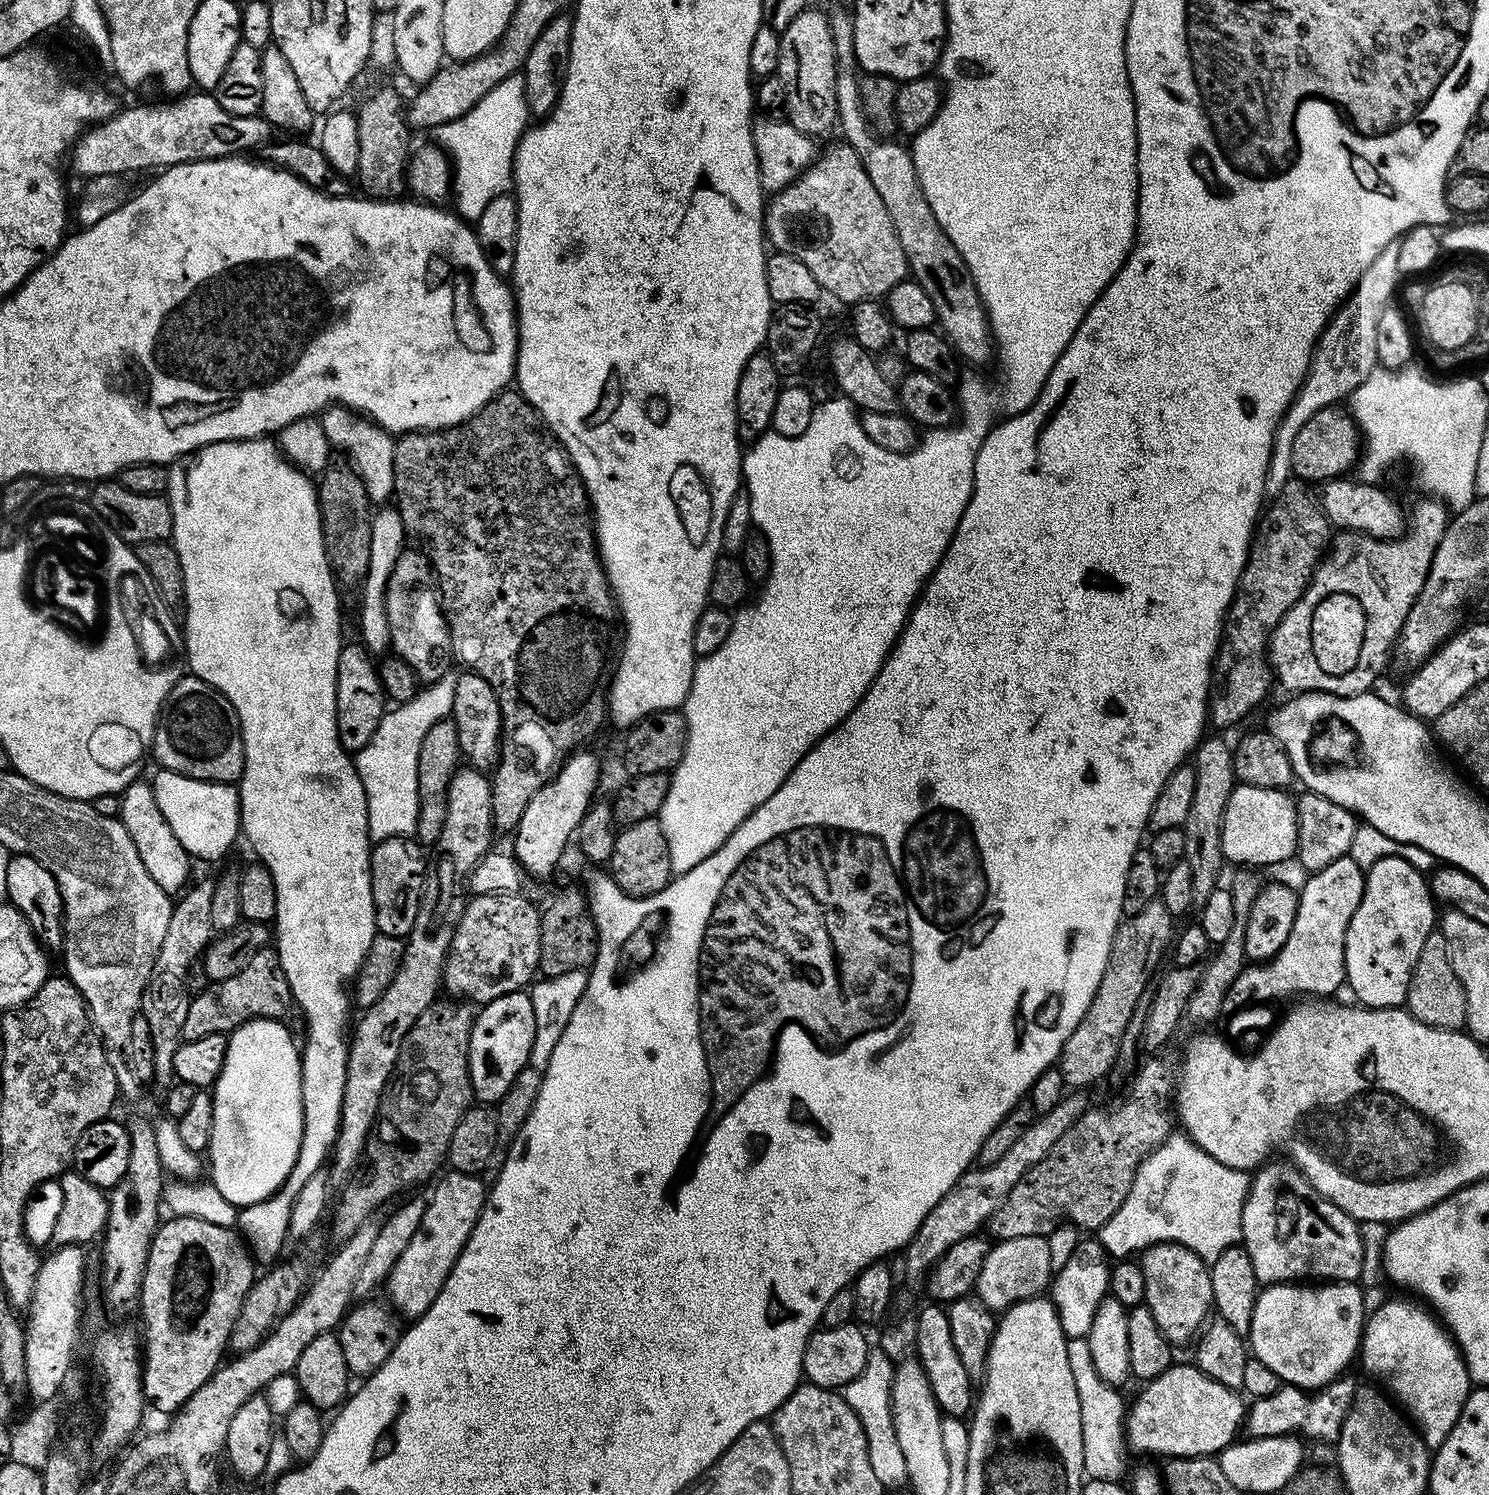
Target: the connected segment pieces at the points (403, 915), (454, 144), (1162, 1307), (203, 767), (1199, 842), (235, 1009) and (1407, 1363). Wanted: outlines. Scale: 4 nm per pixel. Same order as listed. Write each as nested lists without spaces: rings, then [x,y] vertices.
[[[408,836],[388,837],[371,849],[372,901],[379,935],[406,938],[410,934],[414,918],[418,918],[420,901],[424,899],[426,873],[430,868],[430,864],[424,861],[422,849],[415,839]]]
[[[507,80],[488,91],[466,114],[434,130],[435,141],[447,150],[455,170],[458,204],[454,208],[461,219],[475,222],[491,199],[511,191],[513,154],[529,120],[523,87],[517,81]]]
[[[1160,1243],[1143,1249],[1138,1265],[1144,1278],[1144,1304],[1150,1309],[1164,1339],[1174,1346],[1190,1337],[1193,1339],[1194,1332],[1205,1323],[1208,1308],[1210,1312],[1213,1303],[1207,1263],[1181,1244]]]
[[[184,674],[173,684],[164,699],[162,709],[162,736],[168,739],[168,752],[160,752],[156,760],[165,772],[177,772],[186,778],[208,780],[212,784],[235,785],[244,774],[244,740],[240,737],[240,723],[230,702],[205,680]]]
[[[1201,739],[1194,749],[1194,767],[1196,781],[1194,782],[1194,802],[1190,802],[1190,814],[1186,814],[1183,824],[1186,850],[1184,859],[1190,862],[1190,870],[1194,874],[1194,905],[1199,906],[1210,898],[1210,890],[1221,883],[1220,871],[1226,868],[1224,851],[1222,850],[1222,822],[1226,814],[1226,806],[1233,788],[1238,781],[1232,770],[1233,749],[1228,748],[1224,740]]]
[[[272,946],[258,950],[247,966],[234,974],[234,978],[226,978],[211,986],[212,997],[209,1000],[204,992],[192,996],[190,1010],[186,1010],[186,1022],[182,1022],[184,1040],[206,1038],[206,1034],[231,1034],[247,1020],[283,1021],[284,1015],[294,1008],[290,982],[286,982],[280,955]]]
[[[1388,1300],[1381,1308],[1376,1308],[1373,1312],[1371,1309],[1363,1325],[1358,1360],[1364,1363],[1364,1368],[1370,1375],[1384,1380],[1383,1387],[1393,1397],[1397,1396],[1395,1399],[1399,1407],[1414,1421],[1415,1427],[1424,1438],[1424,1445],[1430,1450],[1435,1450],[1442,1446],[1442,1442],[1446,1442],[1446,1434],[1454,1430],[1458,1414],[1462,1414],[1462,1406],[1470,1391],[1468,1367],[1464,1365],[1460,1349],[1456,1347],[1456,1341],[1452,1339],[1443,1323],[1423,1303],[1412,1300]]]

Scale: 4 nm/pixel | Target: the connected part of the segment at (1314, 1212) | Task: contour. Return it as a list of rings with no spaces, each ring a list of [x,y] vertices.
[[[1290,1162],[1265,1163],[1255,1169],[1248,1185],[1248,1197],[1242,1210],[1242,1246],[1248,1252],[1252,1269],[1261,1285],[1300,1282],[1303,1276],[1321,1276],[1324,1282],[1359,1281],[1364,1268],[1364,1240],[1360,1237],[1361,1225],[1334,1202],[1330,1202]]]

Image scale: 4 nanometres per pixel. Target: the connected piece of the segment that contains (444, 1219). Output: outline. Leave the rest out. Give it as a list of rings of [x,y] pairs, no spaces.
[[[449,1171],[448,1176],[439,1177],[440,1185],[432,1192],[432,1197],[427,1197],[424,1217],[420,1223],[420,1228],[414,1234],[414,1238],[408,1240],[406,1250],[401,1254],[396,1267],[392,1269],[390,1279],[387,1281],[386,1288],[392,1291],[392,1296],[396,1299],[395,1307],[401,1313],[412,1312],[419,1314],[424,1312],[432,1305],[432,1298],[442,1290],[442,1286],[448,1277],[448,1271],[454,1266],[458,1254],[464,1248],[464,1243],[470,1238],[470,1234],[476,1225],[476,1219],[484,1209],[486,1203],[486,1184],[480,1176],[471,1176],[461,1172]]]

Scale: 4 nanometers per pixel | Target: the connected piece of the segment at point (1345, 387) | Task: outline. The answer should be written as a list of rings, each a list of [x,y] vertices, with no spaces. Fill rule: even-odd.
[[[1392,240],[1389,245],[1374,258],[1374,262],[1366,268],[1362,278],[1356,283],[1352,294],[1341,304],[1335,315],[1329,320],[1316,341],[1316,348],[1312,352],[1311,365],[1302,386],[1296,392],[1291,405],[1280,419],[1276,428],[1275,440],[1272,443],[1271,458],[1267,468],[1267,482],[1265,493],[1275,497],[1282,490],[1282,486],[1292,478],[1292,446],[1302,426],[1314,414],[1326,407],[1337,405],[1349,399],[1373,370],[1378,366],[1377,358],[1377,328],[1381,312],[1389,305],[1389,300],[1398,279],[1399,240]]]

